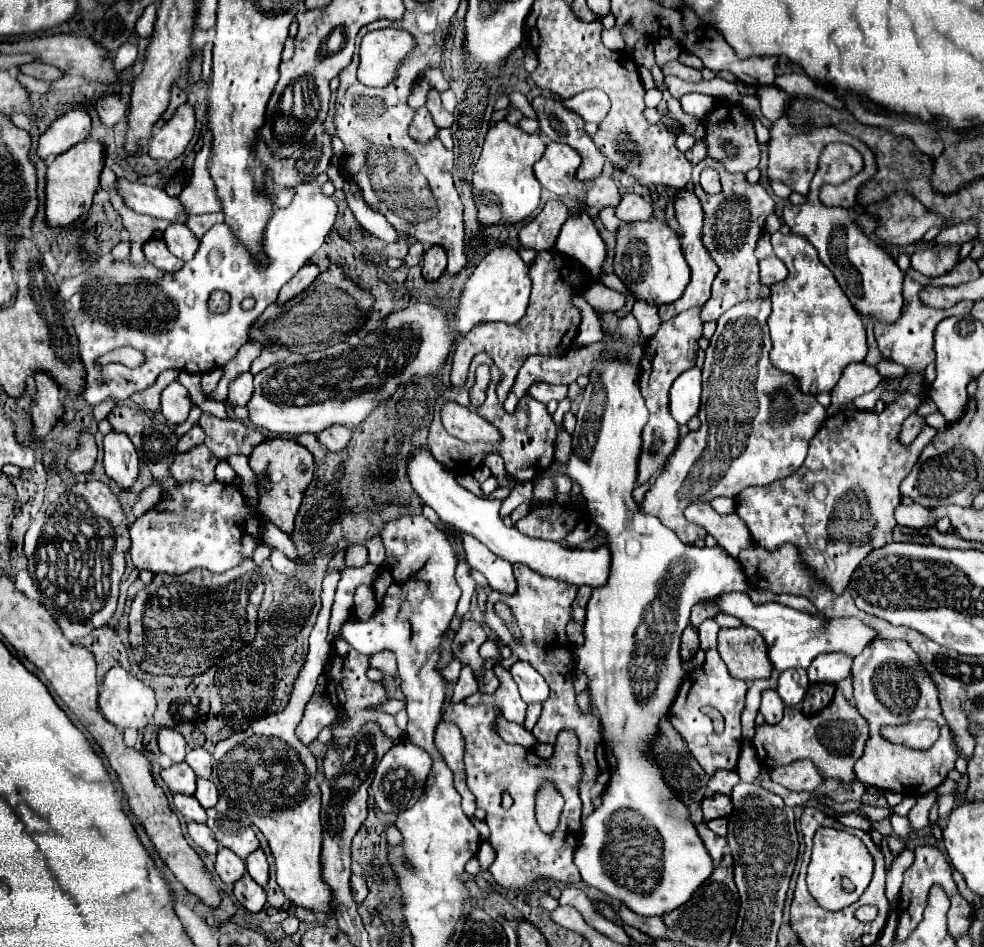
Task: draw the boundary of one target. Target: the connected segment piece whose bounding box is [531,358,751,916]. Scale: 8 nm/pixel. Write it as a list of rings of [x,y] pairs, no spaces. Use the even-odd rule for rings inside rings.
[[[613,358],[597,362],[595,370],[589,374],[589,384],[579,404],[569,460],[565,464],[555,460],[549,470],[533,482],[531,504],[555,504],[557,492],[553,476],[561,474],[569,480],[575,480],[581,488],[581,494],[589,500],[591,518],[603,530],[605,544],[611,552],[609,580],[605,582],[605,586],[595,588],[587,602],[583,626],[585,642],[583,646],[573,650],[573,658],[577,672],[583,672],[587,676],[591,712],[599,718],[601,730],[617,764],[609,778],[609,786],[605,788],[605,796],[601,796],[601,806],[597,806],[593,814],[583,820],[583,832],[575,848],[575,866],[589,886],[601,890],[613,900],[619,900],[635,914],[665,916],[683,906],[693,896],[693,892],[711,876],[713,860],[705,844],[701,842],[693,820],[689,818],[687,806],[667,786],[661,766],[649,754],[649,740],[657,738],[659,722],[669,714],[669,708],[685,676],[679,646],[681,632],[689,624],[691,608],[701,600],[709,600],[725,592],[747,592],[751,586],[745,572],[741,572],[737,558],[729,556],[719,546],[695,548],[683,544],[673,530],[663,526],[655,516],[645,516],[635,502],[635,468],[641,454],[641,432],[649,418],[637,378],[639,366],[631,366]],[[659,878],[675,878],[675,882],[679,878],[679,888],[677,884],[665,884],[665,880],[663,884],[659,884]]]

